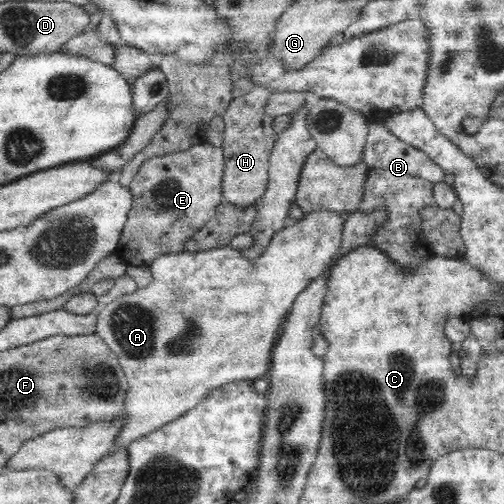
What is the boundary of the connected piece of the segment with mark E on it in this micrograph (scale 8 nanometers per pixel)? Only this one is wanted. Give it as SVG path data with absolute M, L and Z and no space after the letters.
M208 142L146 160L129 184L133 204L116 250L127 267L150 267L158 256L184 251L186 242L218 212L224 171L223 148Z

